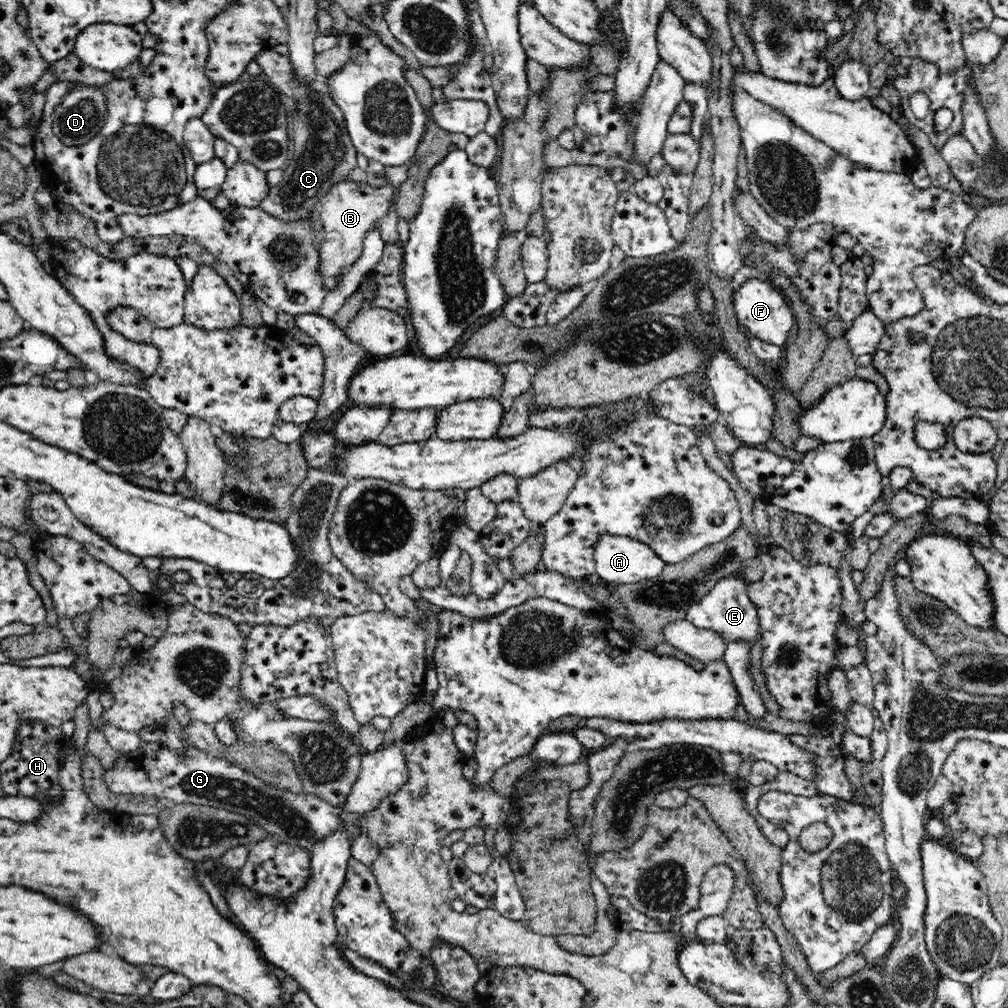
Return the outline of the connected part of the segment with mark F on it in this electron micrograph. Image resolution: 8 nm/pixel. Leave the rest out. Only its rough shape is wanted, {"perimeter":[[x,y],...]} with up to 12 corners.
{"perimeter":[[748,278],[733,292],[752,337],[784,347],[795,316],[777,288]]}

